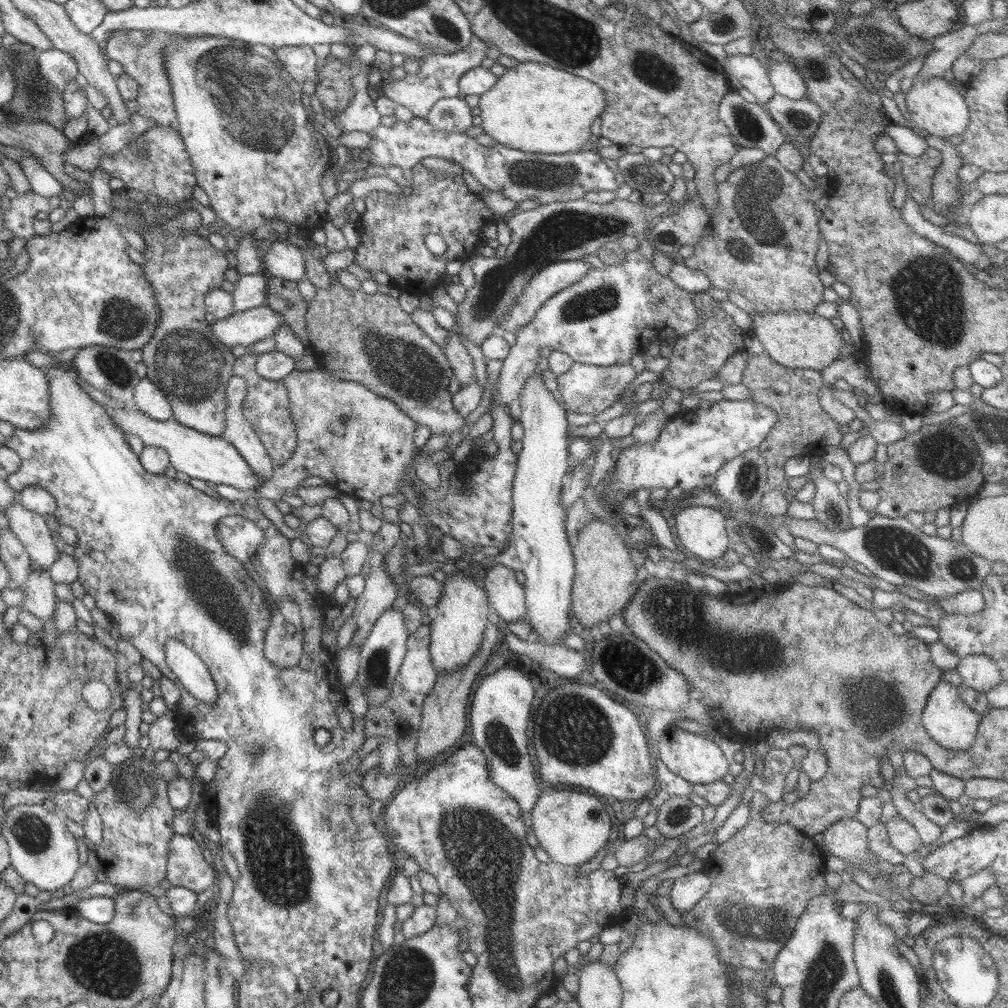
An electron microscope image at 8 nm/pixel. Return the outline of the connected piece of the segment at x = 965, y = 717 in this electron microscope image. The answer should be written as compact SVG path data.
M939 679L935 687L931 689L925 706L923 707L920 722L929 738L950 751L967 751L975 733L978 730L980 716L967 706L966 702L957 694L957 687L949 685L943 679Z

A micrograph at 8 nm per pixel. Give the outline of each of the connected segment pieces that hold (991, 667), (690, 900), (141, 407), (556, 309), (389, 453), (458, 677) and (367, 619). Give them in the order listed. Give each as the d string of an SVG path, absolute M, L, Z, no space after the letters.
M965 656L958 660L955 672L960 676L963 686L980 693L986 693L1001 679L997 665L987 656Z
M687 873L679 878L676 878L667 893L667 898L671 902L671 906L682 914L688 911L707 891L711 886L711 880L708 876L701 873Z
M143 377L133 387L134 408L157 422L172 418L171 408L165 394L147 378Z
M633 251L626 252L626 257L623 258L623 261L618 264L611 264L605 266L595 266L595 268L590 267L587 269L587 273L579 279L579 281L559 290L559 292L552 294L552 296L542 305L536 312L535 315L531 317L531 320L528 323L525 323L521 329L517 332L515 336L515 343L509 346L509 350L505 355L505 358L501 360L501 368L499 370L498 378L495 380L495 386L493 386L493 391L491 393L491 398L489 400L490 405L505 405L508 406L509 402L515 398L519 398L521 390L523 390L523 384L525 384L525 378L533 372L537 365L537 358L539 358L539 350L542 348L549 348L552 351L559 351L563 354L567 354L572 362L583 363L591 366L613 366L613 364L627 364L629 360L635 356L635 354L643 354L649 344L655 344L659 342L663 347L667 348L667 342L670 338L675 336L683 336L691 330L697 329L697 326L703 321L703 316L696 310L694 303L692 302L692 296L681 288L675 286L673 281L669 279L667 275L657 273L655 271L655 266L651 265L651 261L648 261L647 258L643 257L643 254Z
M318 368L305 371L293 369L281 381L287 391L288 409L295 427L295 448L283 464L274 465L271 478L257 485L256 490L248 496L255 500L279 501L283 492L295 491L302 485L301 481L311 482L313 476L319 476L338 494L371 503L368 512L381 519L381 496L400 496L398 489L410 480L411 463L419 451L415 444L412 444L413 431L417 424L403 414L394 402L373 394L366 386L335 379Z
M478 650L474 658L467 661L467 664L459 666L457 670L437 674L435 684L421 705L421 720L415 743L417 764L441 754L445 748L453 746L461 738L465 728L465 706L467 706L469 692L471 692L471 684L477 672L481 670L481 666L488 660L490 653L489 651L487 656L481 656Z
M368 552L366 563L369 574L365 576L363 591L355 597L351 613L355 626L351 640L356 640L358 644L364 642L377 617L391 607L396 597L395 586L384 568L384 558L377 552Z

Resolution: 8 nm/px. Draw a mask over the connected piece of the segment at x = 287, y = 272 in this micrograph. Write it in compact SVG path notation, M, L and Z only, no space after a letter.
M287 240L273 241L263 253L263 271L269 277L297 282L305 277L305 262L300 249Z

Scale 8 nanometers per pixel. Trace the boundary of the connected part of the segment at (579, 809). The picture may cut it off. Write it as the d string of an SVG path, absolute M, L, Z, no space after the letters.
M544 788L540 790L535 806L529 814L531 829L549 860L562 865L581 865L593 858L599 848L608 845L609 815L595 795Z

